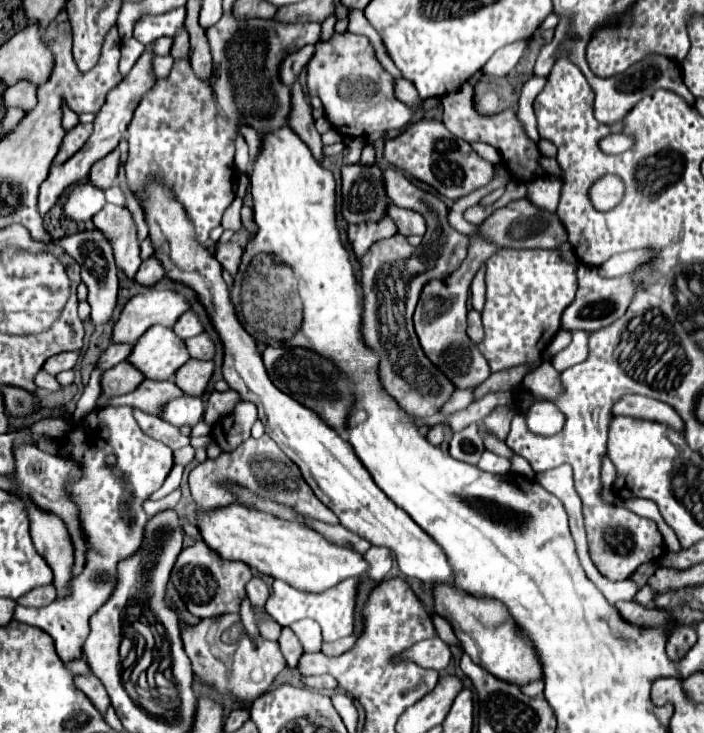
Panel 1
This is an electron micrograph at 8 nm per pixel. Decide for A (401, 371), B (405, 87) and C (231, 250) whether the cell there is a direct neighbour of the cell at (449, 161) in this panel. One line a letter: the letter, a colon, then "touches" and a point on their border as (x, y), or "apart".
A: touches (399, 170)
B: touches (415, 122)
C: apart

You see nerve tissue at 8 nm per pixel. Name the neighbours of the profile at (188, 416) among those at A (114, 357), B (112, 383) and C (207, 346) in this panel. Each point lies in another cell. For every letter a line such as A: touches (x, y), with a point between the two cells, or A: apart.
A: apart
B: apart
C: apart

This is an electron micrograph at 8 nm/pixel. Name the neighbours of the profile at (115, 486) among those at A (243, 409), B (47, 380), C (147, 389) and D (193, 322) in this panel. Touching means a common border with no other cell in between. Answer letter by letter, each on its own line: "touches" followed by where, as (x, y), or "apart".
A: apart
B: apart
C: touches (119, 405)
D: apart

